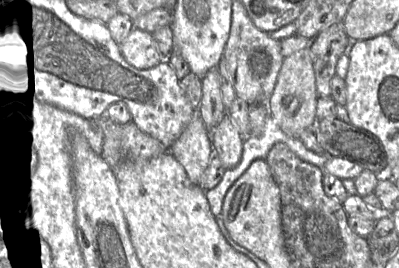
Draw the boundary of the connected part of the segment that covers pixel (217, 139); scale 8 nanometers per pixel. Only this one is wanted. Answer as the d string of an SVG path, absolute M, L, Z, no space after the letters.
M228 114L211 132L211 142L216 155L224 169L235 167L242 155L244 136L242 136Z

